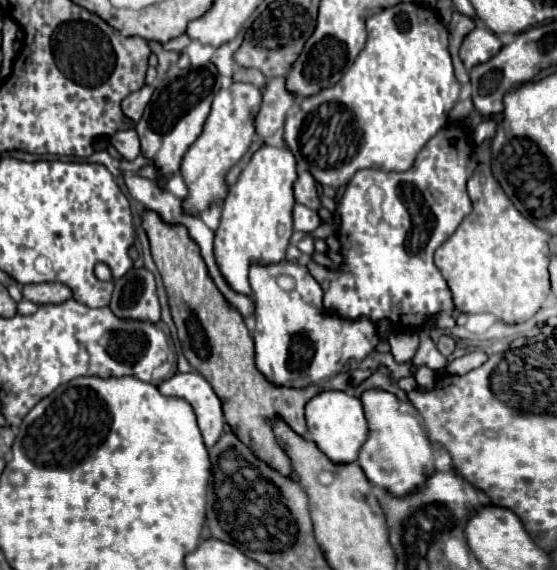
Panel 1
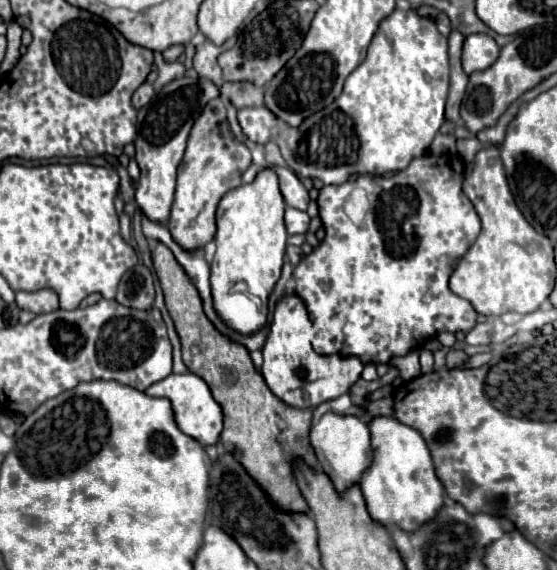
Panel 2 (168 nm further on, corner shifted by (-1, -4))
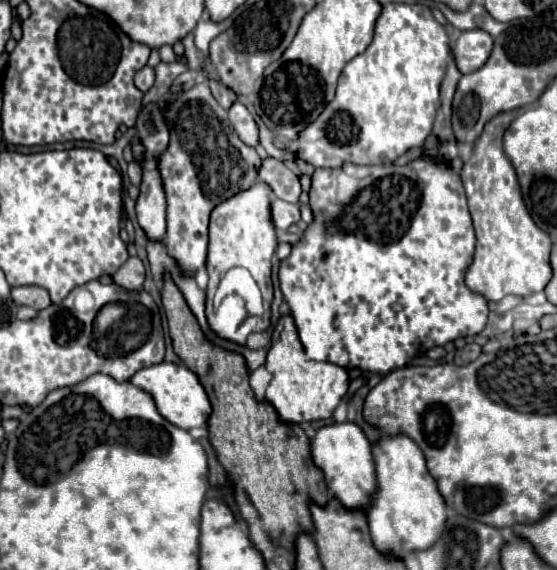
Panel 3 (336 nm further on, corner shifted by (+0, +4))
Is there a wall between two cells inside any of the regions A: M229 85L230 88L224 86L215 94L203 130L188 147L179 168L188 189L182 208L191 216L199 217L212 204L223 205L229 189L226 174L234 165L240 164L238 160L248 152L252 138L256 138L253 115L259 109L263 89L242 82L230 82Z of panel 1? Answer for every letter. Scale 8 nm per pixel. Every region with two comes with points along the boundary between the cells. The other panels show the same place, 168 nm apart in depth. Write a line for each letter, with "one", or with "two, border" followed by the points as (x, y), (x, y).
A: one

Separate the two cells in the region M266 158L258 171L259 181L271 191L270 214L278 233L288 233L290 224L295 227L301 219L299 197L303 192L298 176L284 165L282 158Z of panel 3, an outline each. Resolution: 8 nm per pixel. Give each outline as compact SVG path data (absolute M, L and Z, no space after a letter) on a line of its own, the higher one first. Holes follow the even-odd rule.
M269 156L260 165L259 181L268 186L272 197L298 204L300 193L303 192L298 176L284 165L282 158L276 160L273 157Z
M272 197L270 203L270 214L272 217L272 224L277 229L278 233L288 233L290 224L295 227L297 222L301 219L301 212L298 204L291 204L279 198Z

